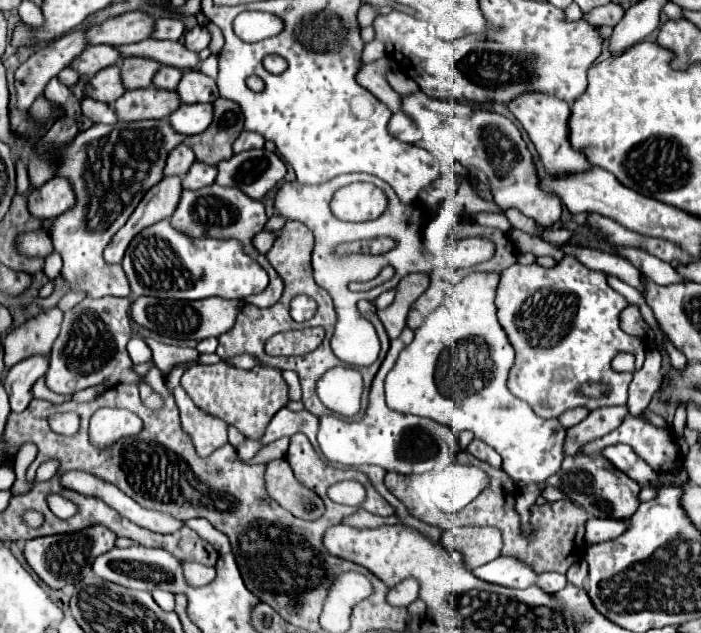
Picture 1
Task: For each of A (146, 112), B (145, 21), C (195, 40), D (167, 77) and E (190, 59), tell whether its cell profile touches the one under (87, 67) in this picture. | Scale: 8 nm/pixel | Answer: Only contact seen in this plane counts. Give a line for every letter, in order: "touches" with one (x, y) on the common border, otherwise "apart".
A: apart
B: touches (104, 43)
C: apart
D: apart
E: touches (120, 52)

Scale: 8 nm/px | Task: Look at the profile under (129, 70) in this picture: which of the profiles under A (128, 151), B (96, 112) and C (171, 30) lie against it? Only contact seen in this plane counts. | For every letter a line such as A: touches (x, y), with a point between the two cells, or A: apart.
A: apart
B: apart
C: apart

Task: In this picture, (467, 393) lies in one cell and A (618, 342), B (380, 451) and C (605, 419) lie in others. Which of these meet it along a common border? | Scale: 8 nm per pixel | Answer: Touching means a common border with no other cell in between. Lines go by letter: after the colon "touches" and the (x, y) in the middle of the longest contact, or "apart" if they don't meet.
A: touches (514, 360)
B: touches (411, 413)
C: touches (564, 442)

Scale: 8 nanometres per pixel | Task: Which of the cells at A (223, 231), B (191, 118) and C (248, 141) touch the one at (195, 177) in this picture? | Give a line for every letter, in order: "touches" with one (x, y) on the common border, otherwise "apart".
A: touches (200, 188)
B: apart
C: apart

